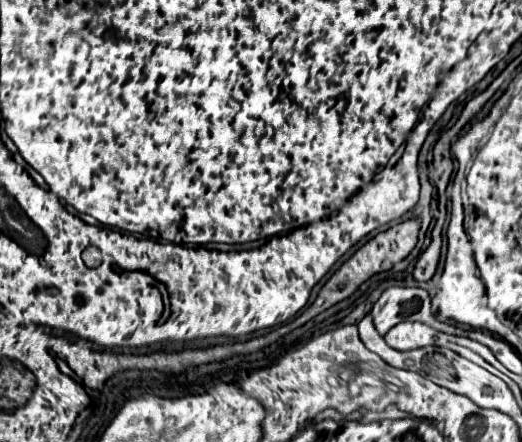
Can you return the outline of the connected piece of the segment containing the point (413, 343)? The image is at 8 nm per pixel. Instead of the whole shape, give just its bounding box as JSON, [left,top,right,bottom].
[385,322,435,350]

